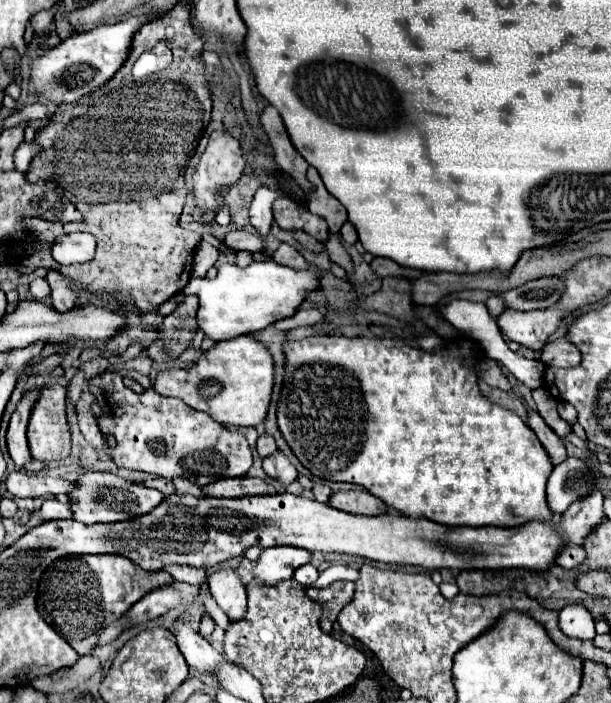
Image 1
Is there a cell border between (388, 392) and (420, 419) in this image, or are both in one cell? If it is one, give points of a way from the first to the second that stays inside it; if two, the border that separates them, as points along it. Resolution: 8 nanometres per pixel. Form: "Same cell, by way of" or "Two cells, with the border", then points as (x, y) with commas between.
Same cell, by way of (393, 413)

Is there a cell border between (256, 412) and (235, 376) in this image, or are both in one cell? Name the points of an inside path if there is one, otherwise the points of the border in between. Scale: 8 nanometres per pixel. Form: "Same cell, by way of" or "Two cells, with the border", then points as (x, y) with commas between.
Same cell, by way of (246, 393)

